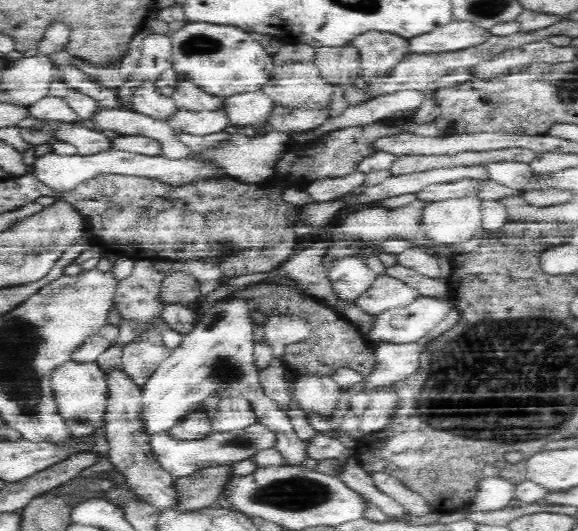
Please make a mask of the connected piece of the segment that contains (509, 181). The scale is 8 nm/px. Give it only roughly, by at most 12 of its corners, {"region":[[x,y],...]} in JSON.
{"region":[[484,161],[478,166],[494,179],[525,190],[529,163]]}

